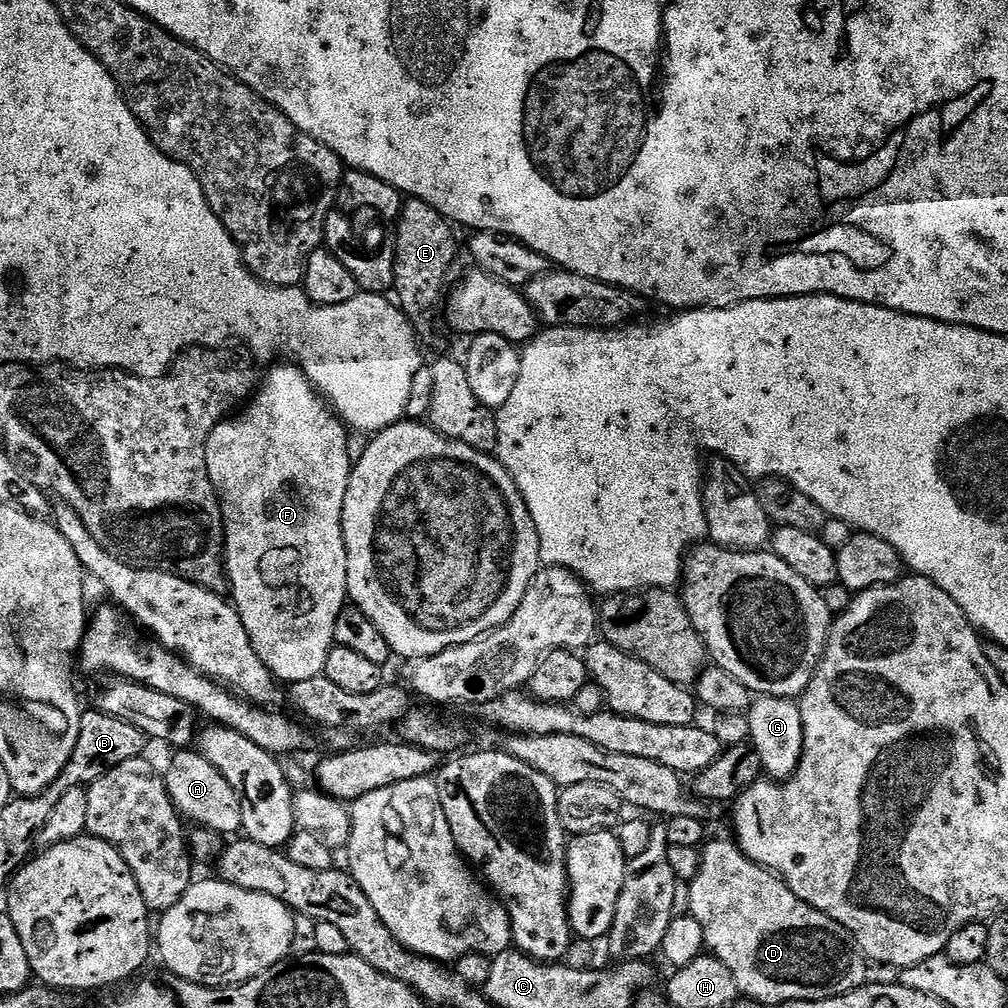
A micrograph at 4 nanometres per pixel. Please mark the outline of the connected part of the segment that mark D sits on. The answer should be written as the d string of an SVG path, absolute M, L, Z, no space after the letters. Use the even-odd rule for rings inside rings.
M709 839L703 845L700 853L700 869L698 874L687 885L688 888L688 908L687 911L702 926L702 934L704 935L704 948L711 955L718 957L726 966L726 970L730 970L730 974L734 974L734 982L737 989L747 999L761 1002L768 1000L781 1000L787 1002L790 1000L825 1000L826 998L834 998L841 996L847 992L853 992L855 988L862 988L866 983L866 977L869 965L866 963L866 957L861 952L860 947L856 945L852 934L847 932L841 924L831 920L826 914L819 912L814 906L810 906L806 902L802 902L786 885L784 881L776 875L775 872L768 871L767 868L759 867L752 859L741 850L740 845L728 840L712 840Z

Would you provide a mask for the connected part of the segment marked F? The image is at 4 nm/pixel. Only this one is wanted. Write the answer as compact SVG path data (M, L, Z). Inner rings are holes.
M280 362L272 367L276 366L277 368L269 370L265 380L263 377L262 383L255 389L247 407L239 414L222 421L212 431L206 442L206 470L216 491L216 499L220 502L220 513L224 516L224 558L222 563L226 573L227 587L229 589L232 587L231 603L242 618L242 626L246 626L246 634L260 661L272 671L272 675L276 677L277 681L290 686L294 682L302 682L306 678L323 676L326 658L334 646L334 622L338 622L338 614L346 607L348 600L348 563L346 562L346 542L342 530L342 510L346 502L348 483L352 477L354 456L348 453L349 429L332 411L324 397L313 388L299 367L288 362Z

